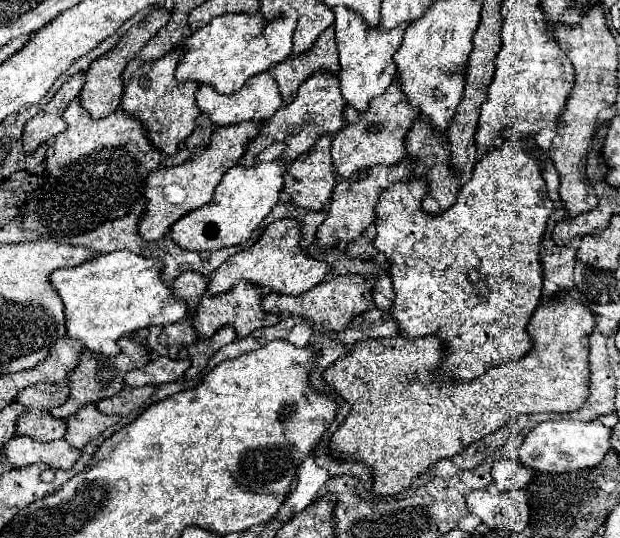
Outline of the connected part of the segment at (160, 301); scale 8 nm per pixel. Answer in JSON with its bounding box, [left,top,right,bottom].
[50,250,186,356]

